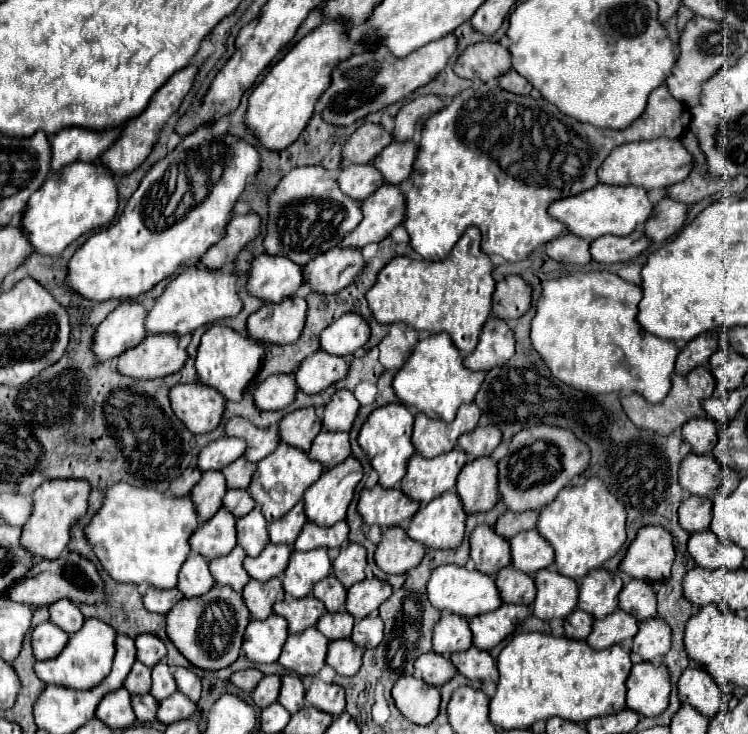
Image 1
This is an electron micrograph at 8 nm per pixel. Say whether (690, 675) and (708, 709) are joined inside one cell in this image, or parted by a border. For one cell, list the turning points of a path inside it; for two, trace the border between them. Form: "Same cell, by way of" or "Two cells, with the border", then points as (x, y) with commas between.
Same cell, by way of (685, 689), (692, 693)

